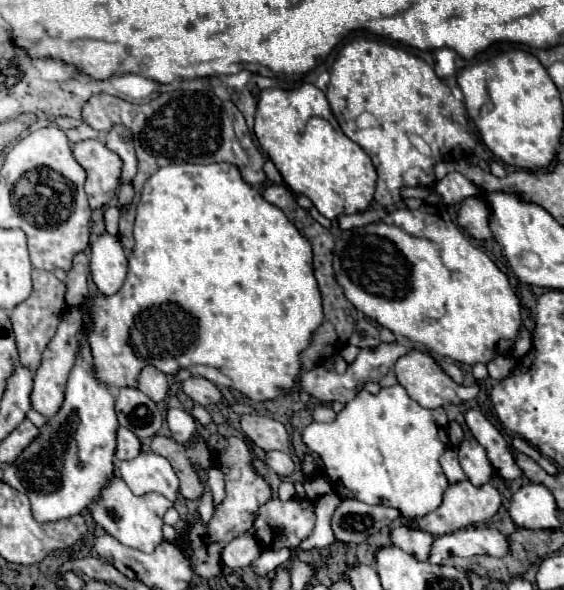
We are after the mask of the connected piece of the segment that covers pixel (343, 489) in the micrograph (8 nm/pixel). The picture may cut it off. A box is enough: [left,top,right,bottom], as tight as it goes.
[303,384,449,518]

